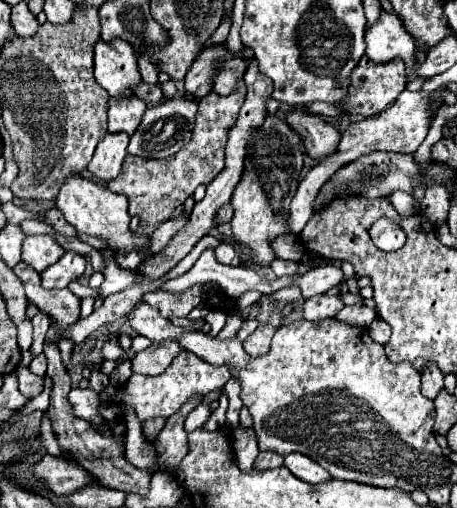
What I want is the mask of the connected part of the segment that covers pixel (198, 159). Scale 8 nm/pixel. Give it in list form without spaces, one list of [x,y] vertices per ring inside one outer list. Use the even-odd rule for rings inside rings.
[[[240,79],[236,89],[222,97],[218,93],[208,93],[198,101],[196,123],[192,131],[192,139],[188,141],[176,155],[166,159],[142,159],[134,155],[126,155],[122,163],[122,171],[116,179],[108,181],[108,189],[114,193],[122,193],[128,197],[128,213],[140,219],[140,225],[158,227],[172,213],[184,205],[184,201],[194,193],[198,185],[208,185],[216,179],[216,175],[224,167],[224,147],[228,141],[228,131],[234,127],[238,119],[238,111],[246,97],[246,85]]]

